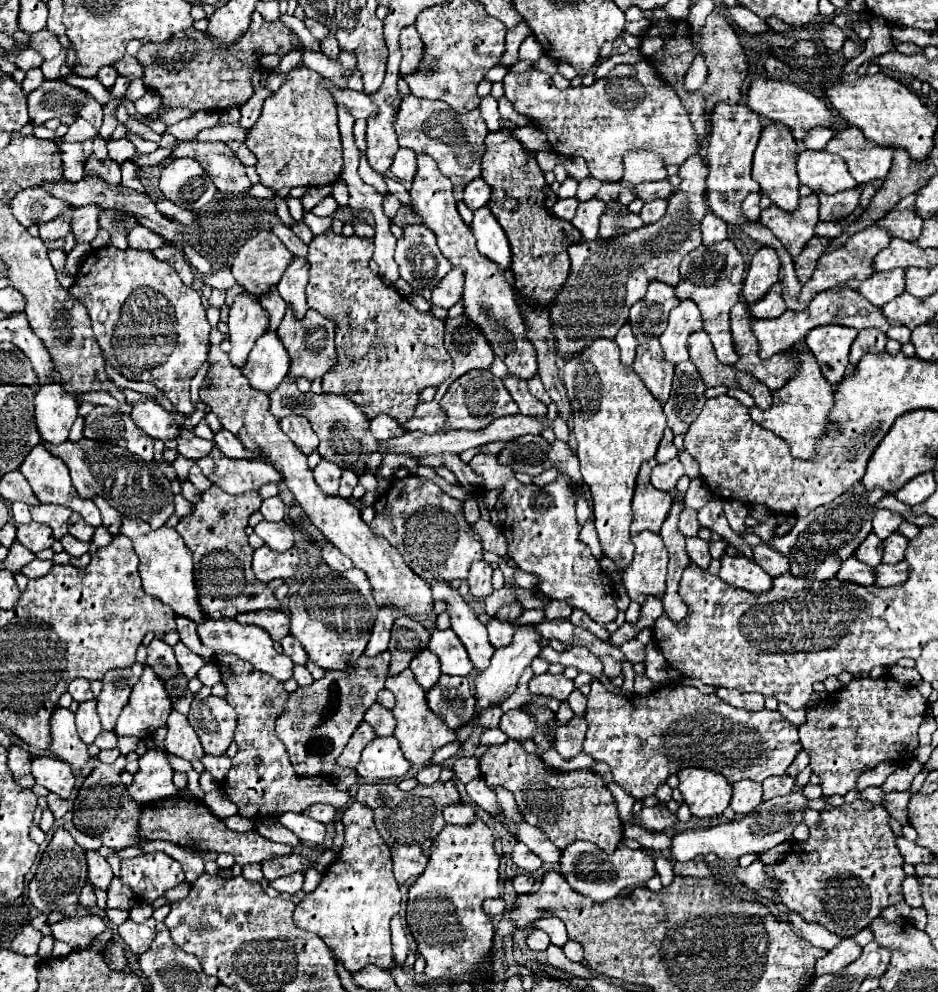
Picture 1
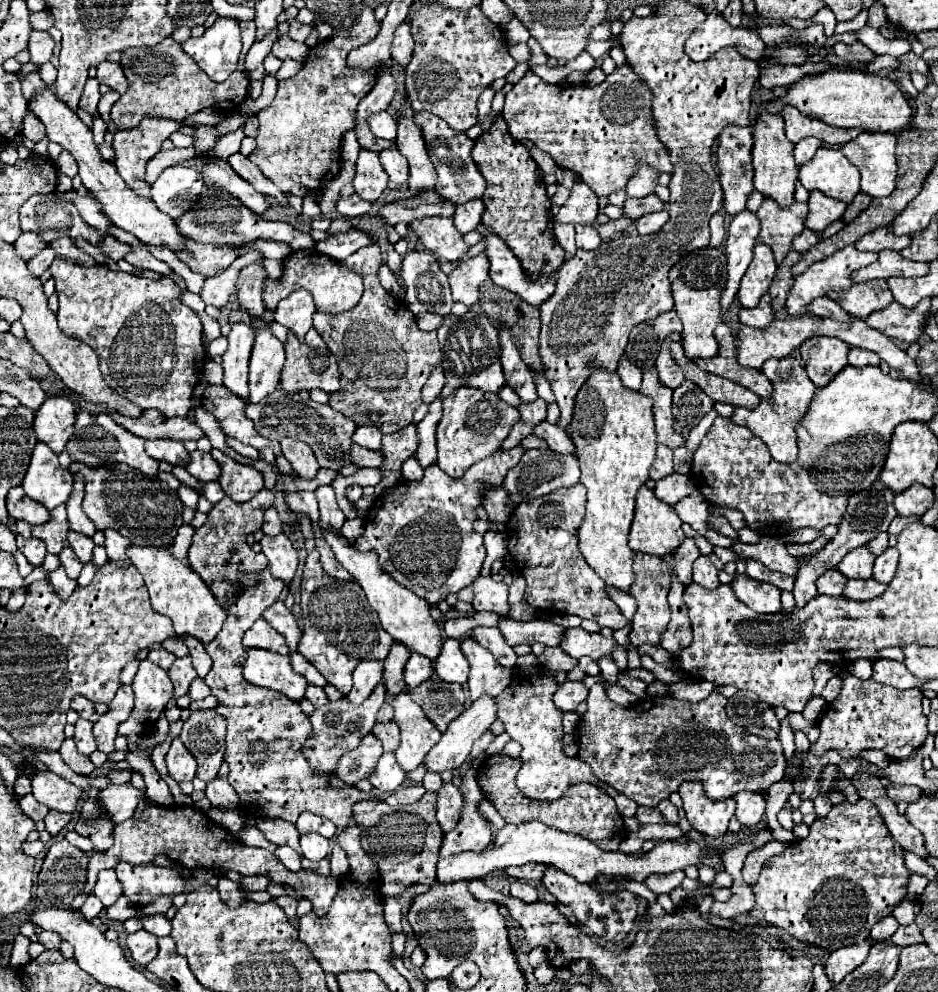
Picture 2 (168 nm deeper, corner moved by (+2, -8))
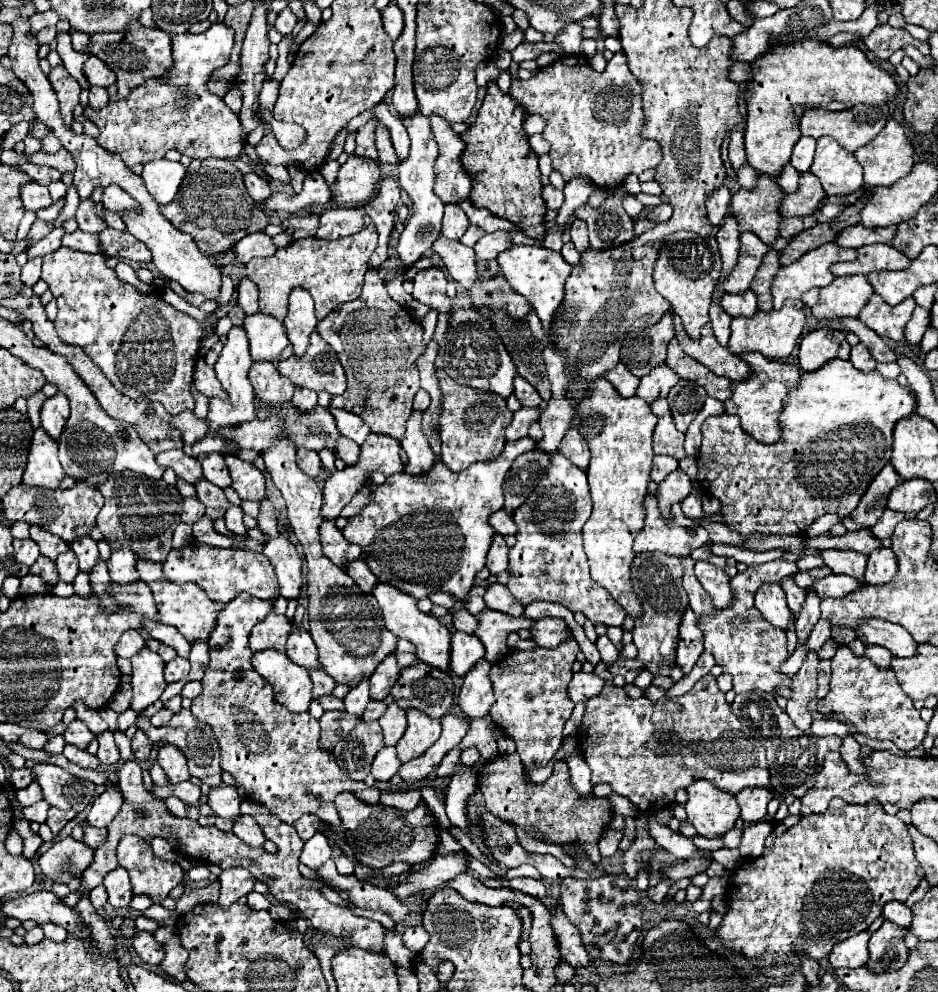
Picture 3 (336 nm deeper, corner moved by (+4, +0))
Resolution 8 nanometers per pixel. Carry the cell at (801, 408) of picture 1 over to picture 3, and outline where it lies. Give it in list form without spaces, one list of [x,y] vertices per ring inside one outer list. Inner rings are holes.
[[[747,352],[747,356],[739,356],[751,366],[751,374],[743,382],[733,382],[731,398],[725,400],[725,412],[735,414],[741,420],[741,428],[751,434],[757,442],[773,444],[779,440],[779,414],[783,410],[783,400],[799,384],[801,370],[789,362],[771,360],[759,356],[759,352]]]

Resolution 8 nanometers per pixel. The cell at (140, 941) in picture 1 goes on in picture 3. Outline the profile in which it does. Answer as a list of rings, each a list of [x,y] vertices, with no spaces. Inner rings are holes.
[[[137,932],[133,938],[133,948],[139,954],[139,958],[147,964],[161,964],[165,956],[163,946],[149,932]]]

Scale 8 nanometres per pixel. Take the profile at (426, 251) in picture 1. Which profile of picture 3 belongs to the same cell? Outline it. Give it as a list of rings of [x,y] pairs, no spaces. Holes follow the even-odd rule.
[[[439,268],[421,270],[413,282],[413,298],[441,312],[451,310],[451,298],[447,296],[447,278]]]

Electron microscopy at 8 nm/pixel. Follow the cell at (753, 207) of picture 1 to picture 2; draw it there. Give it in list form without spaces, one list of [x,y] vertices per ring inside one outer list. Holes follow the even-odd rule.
[[[751,210],[739,212],[733,222],[729,224],[727,240],[725,240],[725,256],[727,256],[727,288],[721,296],[721,308],[727,310],[735,298],[739,282],[753,260],[753,246],[757,244],[759,236],[759,220],[757,214]]]

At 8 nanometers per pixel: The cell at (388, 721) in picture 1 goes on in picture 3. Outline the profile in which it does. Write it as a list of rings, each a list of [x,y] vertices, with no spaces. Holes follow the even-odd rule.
[[[391,702],[387,704],[387,712],[379,718],[379,724],[385,734],[385,746],[397,746],[397,742],[405,734],[407,718],[405,718],[405,712],[395,702]]]

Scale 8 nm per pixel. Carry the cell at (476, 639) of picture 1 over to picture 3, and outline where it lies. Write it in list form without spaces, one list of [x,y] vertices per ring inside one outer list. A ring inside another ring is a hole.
[[[481,660],[471,668],[471,672],[465,674],[465,682],[461,688],[461,694],[457,698],[457,704],[461,712],[471,718],[485,718],[489,714],[489,708],[493,704],[493,692],[491,692],[491,680],[489,680],[491,664],[487,660]]]

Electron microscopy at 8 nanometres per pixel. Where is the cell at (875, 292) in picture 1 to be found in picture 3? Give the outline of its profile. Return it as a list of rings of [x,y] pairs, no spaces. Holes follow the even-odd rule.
[[[867,276],[835,278],[825,288],[813,288],[801,296],[803,304],[811,310],[815,320],[841,320],[857,318],[867,298],[873,294]]]

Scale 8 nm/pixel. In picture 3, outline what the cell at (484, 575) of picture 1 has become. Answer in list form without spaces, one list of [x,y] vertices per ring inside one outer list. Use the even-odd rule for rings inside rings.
[[[495,582],[491,586],[487,586],[485,592],[485,604],[491,610],[509,614],[509,616],[521,616],[523,614],[523,604],[519,604],[519,600],[515,600],[515,596],[511,596],[511,592],[507,592],[507,586]]]

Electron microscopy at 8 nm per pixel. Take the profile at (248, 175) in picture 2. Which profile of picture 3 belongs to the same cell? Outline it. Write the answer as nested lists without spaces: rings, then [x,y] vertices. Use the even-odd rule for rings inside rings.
[[[245,174],[245,186],[247,186],[247,192],[251,194],[251,198],[257,202],[257,204],[265,204],[271,196],[271,186],[269,186],[269,180],[267,178],[261,178],[259,174]]]

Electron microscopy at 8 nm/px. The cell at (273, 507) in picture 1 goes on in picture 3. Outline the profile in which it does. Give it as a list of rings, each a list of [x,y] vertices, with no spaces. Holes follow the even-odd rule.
[[[267,498],[261,502],[261,512],[259,512],[259,516],[257,516],[257,528],[259,528],[263,534],[267,534],[267,538],[279,536],[279,532],[277,532],[275,508],[273,508],[273,504],[271,504]]]

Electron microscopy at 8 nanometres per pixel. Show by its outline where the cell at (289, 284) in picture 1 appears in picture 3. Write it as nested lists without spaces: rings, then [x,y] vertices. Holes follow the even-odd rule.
[[[295,288],[289,296],[289,312],[285,318],[285,330],[289,344],[293,346],[293,356],[303,356],[309,344],[309,336],[317,328],[317,318],[313,310],[313,300],[303,288]]]

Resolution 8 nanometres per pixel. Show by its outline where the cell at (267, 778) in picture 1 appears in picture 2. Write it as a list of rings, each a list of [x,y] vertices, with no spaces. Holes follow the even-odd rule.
[[[269,566],[263,568],[261,584],[257,584],[257,588],[245,588],[237,604],[227,610],[225,624],[217,638],[205,646],[213,660],[213,668],[205,676],[205,684],[219,702],[215,710],[227,718],[227,780],[239,796],[239,810],[245,818],[283,818],[295,824],[301,812],[313,812],[329,818],[337,828],[345,828],[351,824],[353,804],[373,800],[377,796],[373,792],[359,792],[335,774],[313,774],[305,756],[299,752],[301,744],[311,734],[311,724],[299,704],[281,692],[249,684],[241,674],[241,664],[245,660],[241,638],[255,620],[261,618],[263,610],[279,598],[285,586],[285,580],[277,580],[269,572]]]

